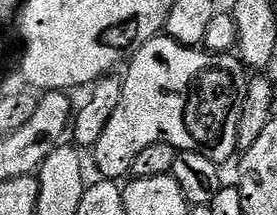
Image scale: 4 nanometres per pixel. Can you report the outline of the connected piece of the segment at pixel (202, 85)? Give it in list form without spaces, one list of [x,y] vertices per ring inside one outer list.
[[[158,35],[139,46],[128,58],[128,65],[129,70],[123,73],[119,107],[115,107],[115,115],[111,115],[103,135],[99,135],[99,143],[91,150],[93,161],[101,172],[98,174],[102,178],[128,178],[133,172],[133,164],[139,151],[156,145],[169,145],[183,153],[207,155],[207,159],[218,163],[231,160],[233,153],[235,157],[238,152],[239,115],[249,86],[247,66],[240,56],[233,53],[198,51],[179,44],[175,39]]]

